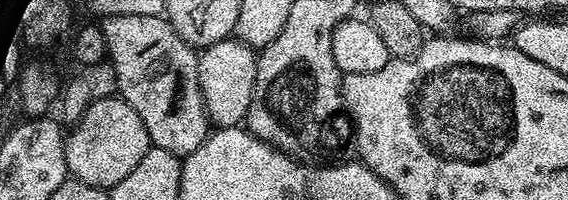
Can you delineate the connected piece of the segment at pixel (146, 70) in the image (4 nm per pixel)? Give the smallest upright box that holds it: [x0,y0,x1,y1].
[104,16,212,156]

